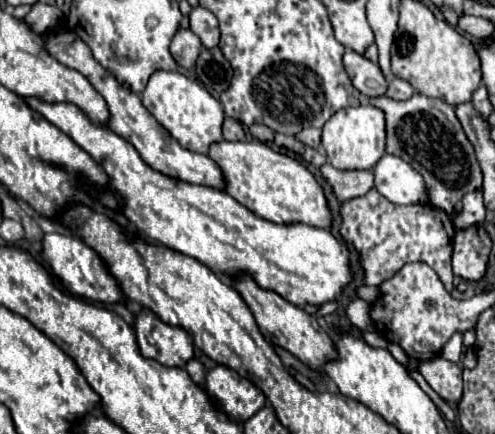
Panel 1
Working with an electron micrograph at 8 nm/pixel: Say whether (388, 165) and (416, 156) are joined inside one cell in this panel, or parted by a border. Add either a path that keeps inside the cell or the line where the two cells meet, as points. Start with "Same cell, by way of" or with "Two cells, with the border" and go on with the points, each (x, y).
Two cells, with the border (386, 153), (398, 156), (407, 164), (410, 164), (413, 170), (416, 170), (423, 177), (428, 203)

